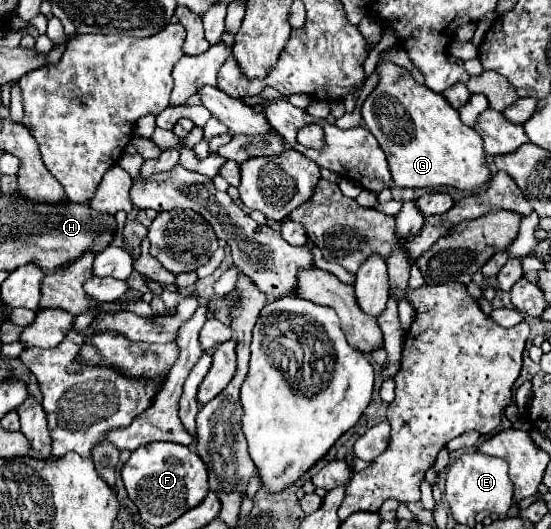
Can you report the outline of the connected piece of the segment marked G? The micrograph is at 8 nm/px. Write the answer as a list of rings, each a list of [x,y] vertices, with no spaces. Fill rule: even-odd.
[[[391,62],[379,64],[381,82],[361,106],[369,132],[387,154],[391,178],[399,188],[451,186],[461,192],[475,192],[491,180],[481,136],[459,120],[455,108],[427,86],[419,86],[405,68]]]

